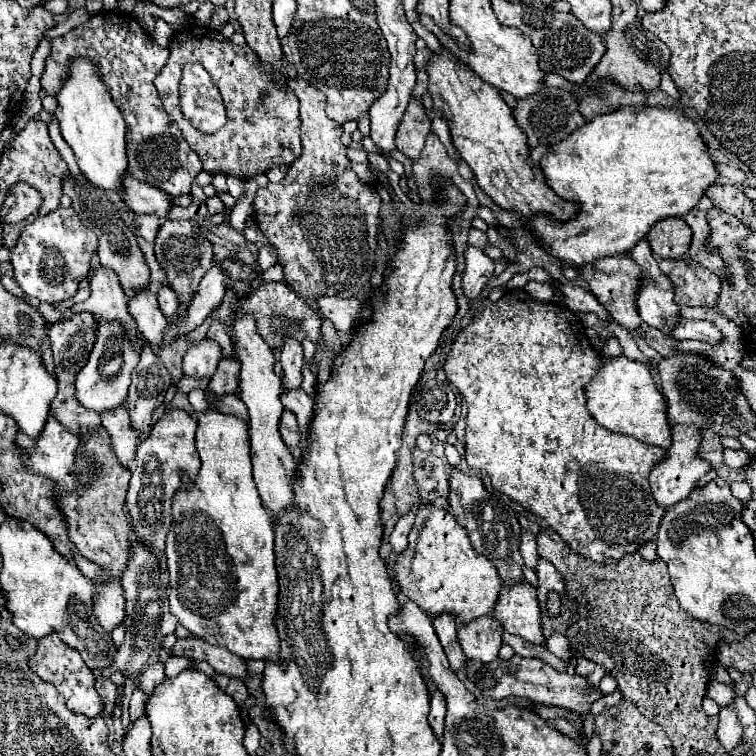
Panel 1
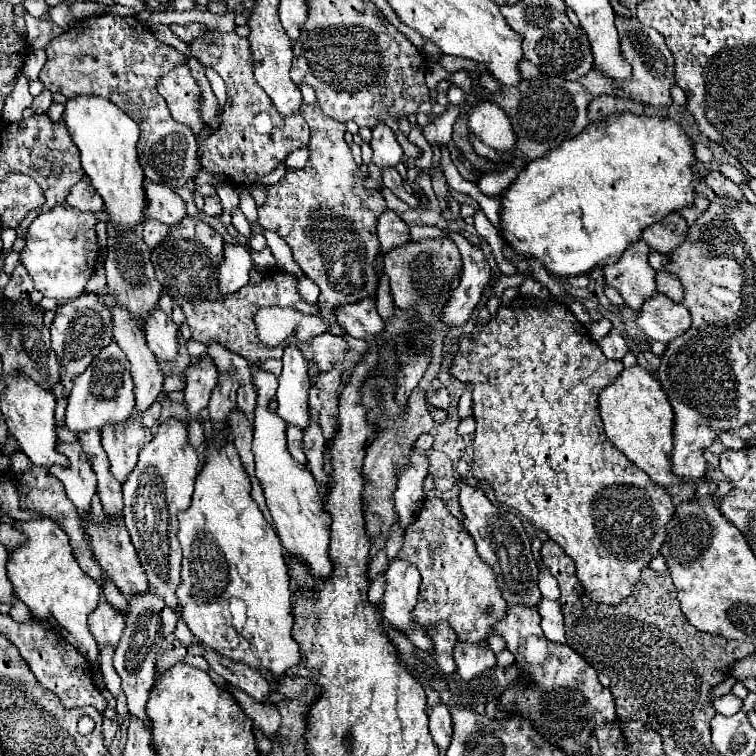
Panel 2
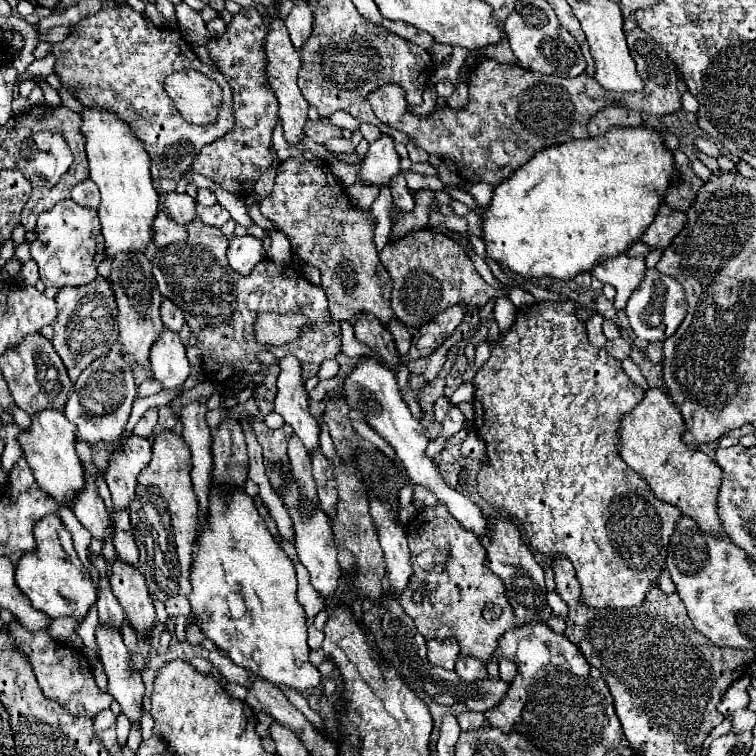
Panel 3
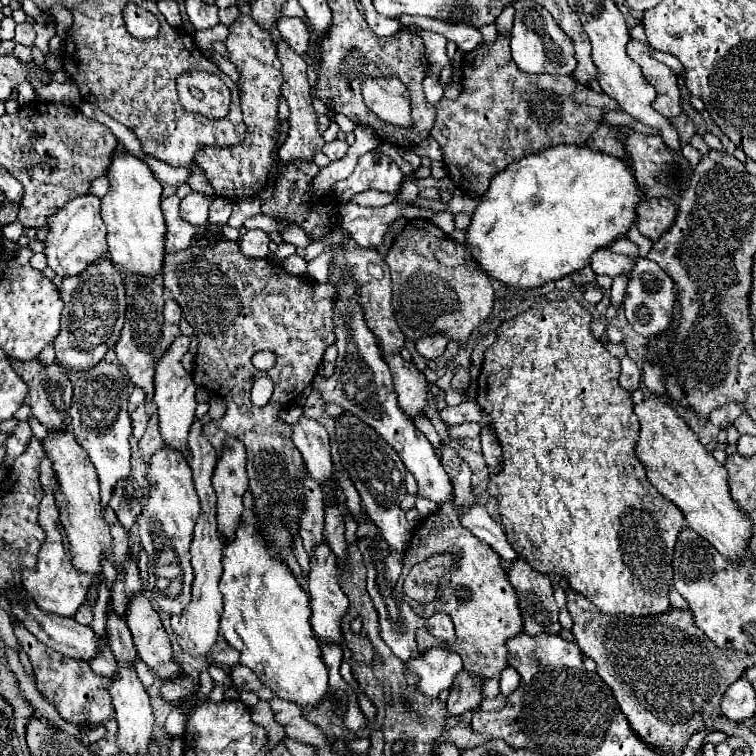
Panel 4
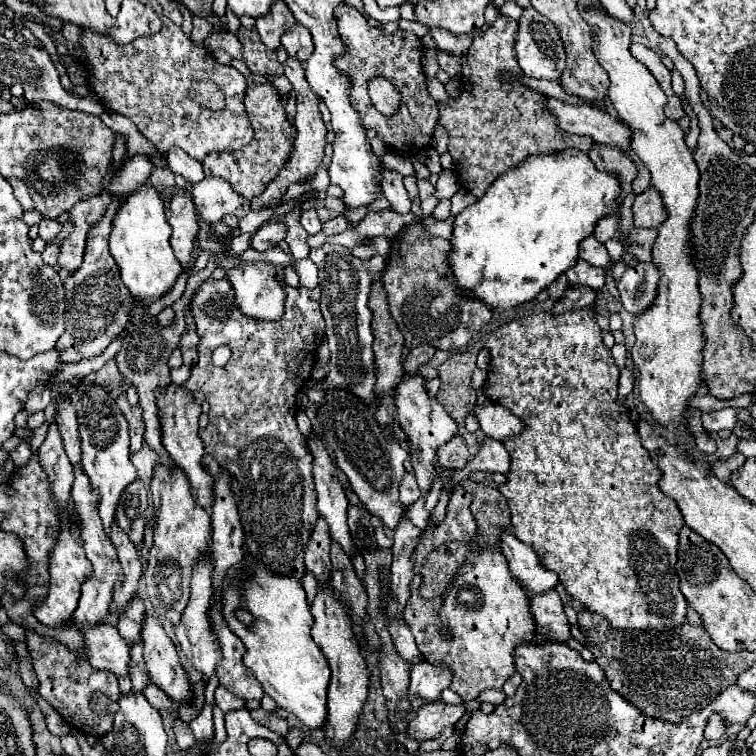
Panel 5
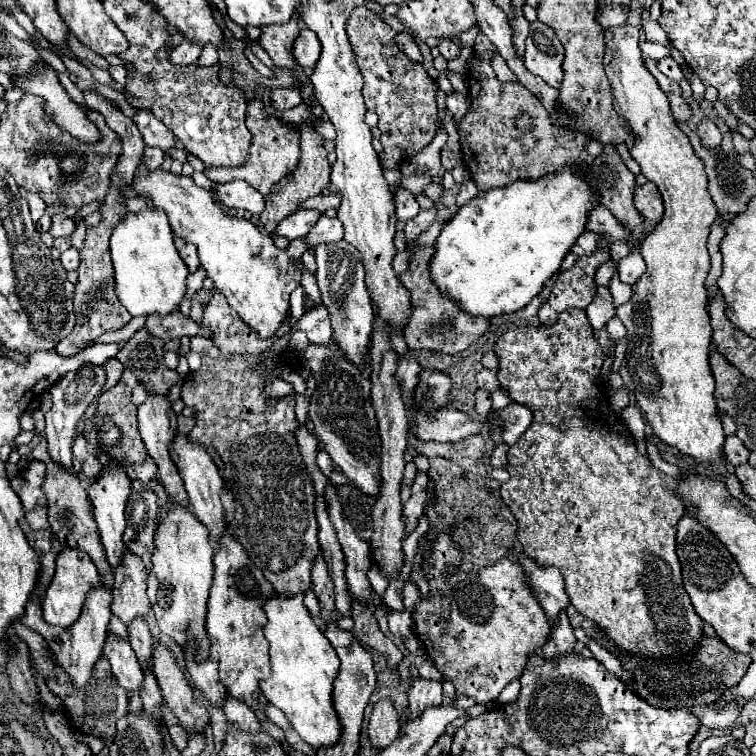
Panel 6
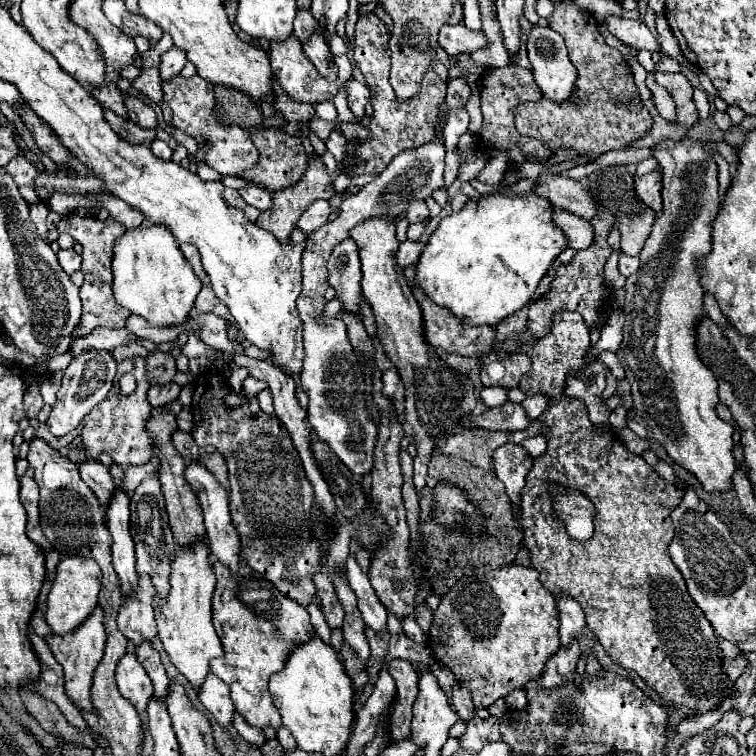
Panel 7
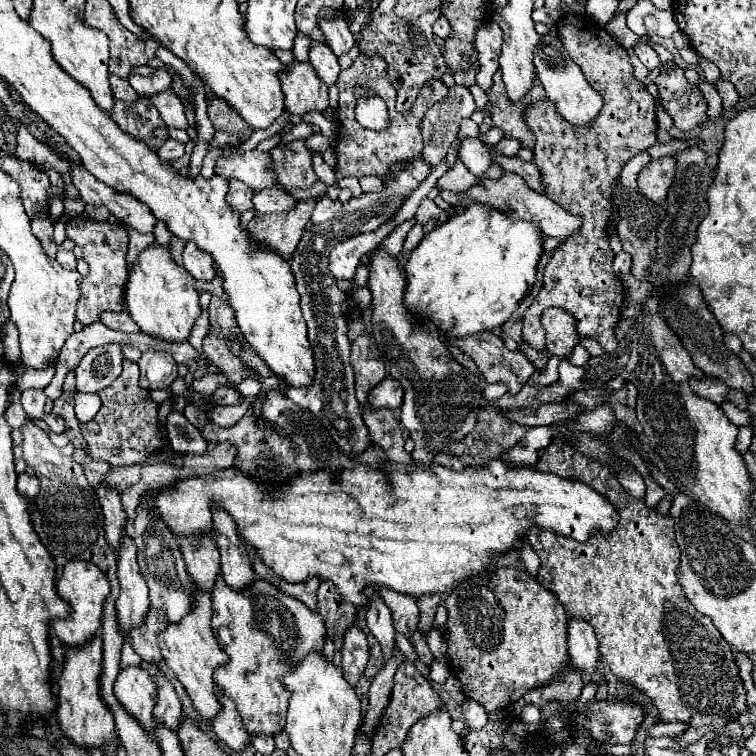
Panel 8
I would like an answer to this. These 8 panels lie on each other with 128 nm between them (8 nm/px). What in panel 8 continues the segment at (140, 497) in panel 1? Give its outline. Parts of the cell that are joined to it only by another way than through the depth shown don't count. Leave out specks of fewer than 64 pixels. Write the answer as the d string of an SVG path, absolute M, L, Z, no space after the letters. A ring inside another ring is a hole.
M194 586L192 592L194 604L192 610L178 622L178 624L170 624L164 632L158 634L158 644L162 650L162 656L166 660L166 664L172 668L172 672L176 674L176 678L184 684L184 688L188 690L194 708L204 716L204 720L214 720L214 716L218 714L216 710L216 696L214 696L214 668L226 664L228 656L226 652L220 648L210 620L212 620L212 604L210 604L210 592L202 592L198 586Z

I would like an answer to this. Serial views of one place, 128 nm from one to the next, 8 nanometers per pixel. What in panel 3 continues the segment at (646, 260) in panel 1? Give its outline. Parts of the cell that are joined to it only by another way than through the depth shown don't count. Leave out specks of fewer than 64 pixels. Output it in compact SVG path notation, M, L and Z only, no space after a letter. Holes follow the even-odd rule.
M626 254L618 258L604 260L594 266L592 274L604 282L616 288L616 298L614 298L614 308L624 310L628 298L632 292L640 286L642 278L646 276L646 260L644 258L630 258Z

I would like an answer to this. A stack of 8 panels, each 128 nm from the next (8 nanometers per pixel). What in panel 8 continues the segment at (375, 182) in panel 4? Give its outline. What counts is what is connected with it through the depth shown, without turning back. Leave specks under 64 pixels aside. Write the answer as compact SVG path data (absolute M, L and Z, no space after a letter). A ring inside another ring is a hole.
M424 198L422 200L422 204L418 206L418 212L416 212L416 216L414 216L414 220L416 222L420 222L420 224L426 224L428 220L438 220L440 224L442 222L446 222L446 212L444 210L440 210L432 200L428 200L428 198Z

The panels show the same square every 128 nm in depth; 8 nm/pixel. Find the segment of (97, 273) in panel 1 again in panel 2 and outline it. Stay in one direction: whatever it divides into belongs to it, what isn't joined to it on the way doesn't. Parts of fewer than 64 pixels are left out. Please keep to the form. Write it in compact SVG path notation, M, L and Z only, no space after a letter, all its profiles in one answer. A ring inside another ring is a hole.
M104 292L104 294L98 294L98 298L104 302L104 306L110 310L110 316L112 316L112 328L114 328L114 338L118 342L118 346L124 350L124 354L128 356L132 368L130 368L130 374L132 374L132 380L134 380L134 396L136 396L136 412L138 414L144 414L160 396L162 392L162 384L164 384L164 372L160 370L160 364L156 360L156 356L150 352L146 340L144 340L144 332L142 328L136 324L134 316L130 316L130 312L126 308L122 308L114 294L112 292Z

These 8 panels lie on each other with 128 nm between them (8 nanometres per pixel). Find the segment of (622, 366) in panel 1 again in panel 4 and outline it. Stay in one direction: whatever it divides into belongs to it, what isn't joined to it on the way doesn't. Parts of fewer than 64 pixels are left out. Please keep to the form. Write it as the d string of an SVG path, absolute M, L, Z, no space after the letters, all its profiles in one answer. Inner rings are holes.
M654 396L638 402L634 412L640 422L640 436L634 444L634 456L646 468L646 478L650 484L664 498L674 502L682 510L688 526L706 538L722 556L732 560L752 558L748 552L750 518L742 516L738 506L734 506L734 500L730 500L724 464L714 460L688 424L660 398Z

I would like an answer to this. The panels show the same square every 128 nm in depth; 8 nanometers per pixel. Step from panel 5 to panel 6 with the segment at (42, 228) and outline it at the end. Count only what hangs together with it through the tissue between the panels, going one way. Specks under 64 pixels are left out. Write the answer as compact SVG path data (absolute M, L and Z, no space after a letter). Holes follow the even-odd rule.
M54 214L52 216L52 226L50 226L50 234L56 238L56 236L68 236L72 234L76 228L74 220L66 218L64 214Z

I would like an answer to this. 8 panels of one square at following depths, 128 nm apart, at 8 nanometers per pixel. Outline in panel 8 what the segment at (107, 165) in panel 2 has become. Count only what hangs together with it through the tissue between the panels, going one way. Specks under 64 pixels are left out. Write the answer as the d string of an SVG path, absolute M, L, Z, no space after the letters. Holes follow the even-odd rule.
M152 242L144 248L128 272L126 308L144 334L170 342L184 342L200 316L196 280L170 256L170 248Z

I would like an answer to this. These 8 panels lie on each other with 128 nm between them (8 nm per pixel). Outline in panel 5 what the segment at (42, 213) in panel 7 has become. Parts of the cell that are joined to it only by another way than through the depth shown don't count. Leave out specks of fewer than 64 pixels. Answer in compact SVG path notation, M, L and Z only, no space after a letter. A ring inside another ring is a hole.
M8 178L8 182L10 182L10 186L14 188L14 196L16 196L16 200L22 204L22 208L24 208L24 210L32 210L34 206L32 206L32 198L30 198L30 194L28 194L26 184L24 184L22 180L18 180L18 178Z

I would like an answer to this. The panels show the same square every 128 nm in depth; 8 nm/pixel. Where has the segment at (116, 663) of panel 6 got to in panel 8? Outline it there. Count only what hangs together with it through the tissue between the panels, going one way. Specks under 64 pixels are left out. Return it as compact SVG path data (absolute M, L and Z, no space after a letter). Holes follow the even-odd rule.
M126 666L120 670L114 682L114 694L120 704L136 716L136 720L146 728L152 730L152 710L156 704L156 684L150 674L140 666Z

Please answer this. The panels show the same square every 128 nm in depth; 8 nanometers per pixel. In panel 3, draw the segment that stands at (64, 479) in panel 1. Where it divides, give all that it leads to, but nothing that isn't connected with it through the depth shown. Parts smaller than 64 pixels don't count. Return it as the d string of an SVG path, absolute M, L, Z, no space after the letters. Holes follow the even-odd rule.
M88 472L84 478L86 478L86 486L74 496L74 514L94 538L104 542L104 536L114 532L112 522L108 520L108 512L98 494L94 478Z

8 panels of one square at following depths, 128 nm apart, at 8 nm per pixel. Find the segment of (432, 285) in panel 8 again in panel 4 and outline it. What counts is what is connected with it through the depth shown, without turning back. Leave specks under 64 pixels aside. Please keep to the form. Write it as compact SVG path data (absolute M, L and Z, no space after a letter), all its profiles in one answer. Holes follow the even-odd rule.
M552 146L508 164L494 176L466 230L466 246L488 276L522 290L538 288L582 270L590 264L592 252L624 238L636 222L636 208L642 198L644 190L624 160L590 146Z

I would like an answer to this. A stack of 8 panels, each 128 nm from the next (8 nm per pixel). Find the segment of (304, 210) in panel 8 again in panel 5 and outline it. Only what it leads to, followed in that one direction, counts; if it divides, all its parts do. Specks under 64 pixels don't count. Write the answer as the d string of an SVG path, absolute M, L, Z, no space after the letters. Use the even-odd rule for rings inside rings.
M288 56L288 60L284 62L284 74L286 78L292 82L294 94L296 94L296 118L294 118L294 128L296 128L296 136L294 136L294 148L284 164L284 168L278 172L278 176L266 186L264 194L258 196L252 202L254 210L260 210L262 206L272 208L278 204L278 198L288 190L290 184L302 184L314 178L314 174L318 172L318 166L322 164L322 156L324 156L324 146L326 146L326 126L320 118L320 110L318 110L318 96L310 90L308 82L306 82L306 74L304 74L304 66L300 60Z

